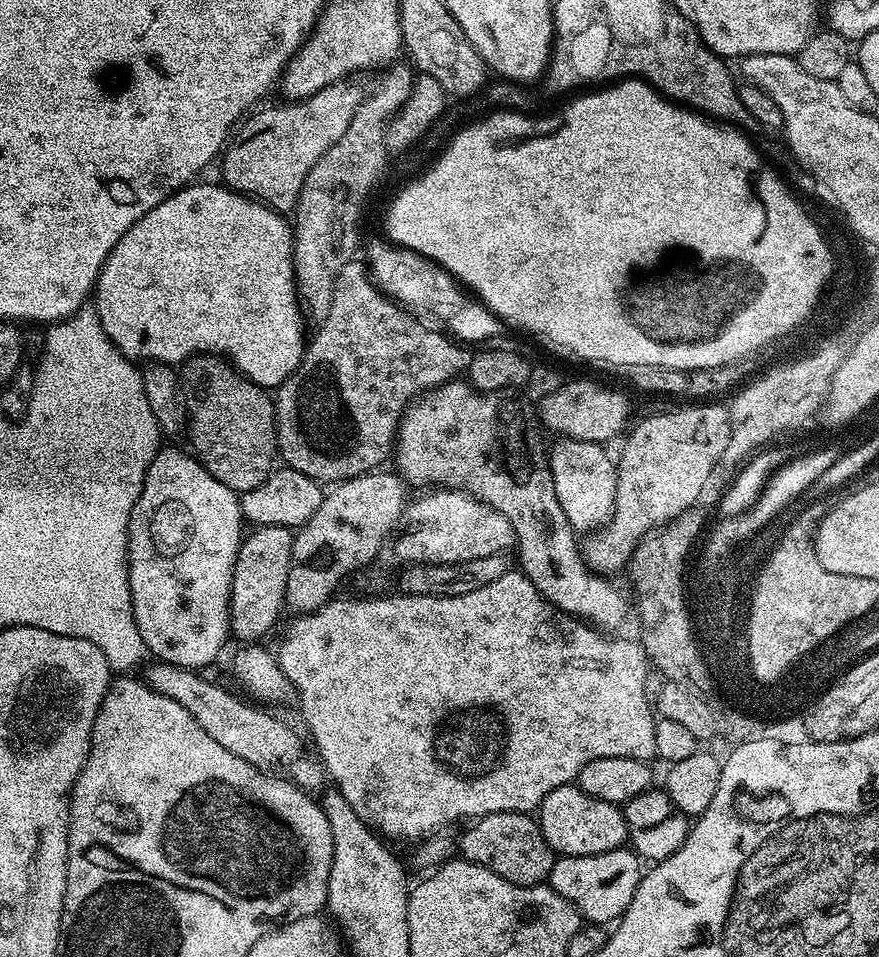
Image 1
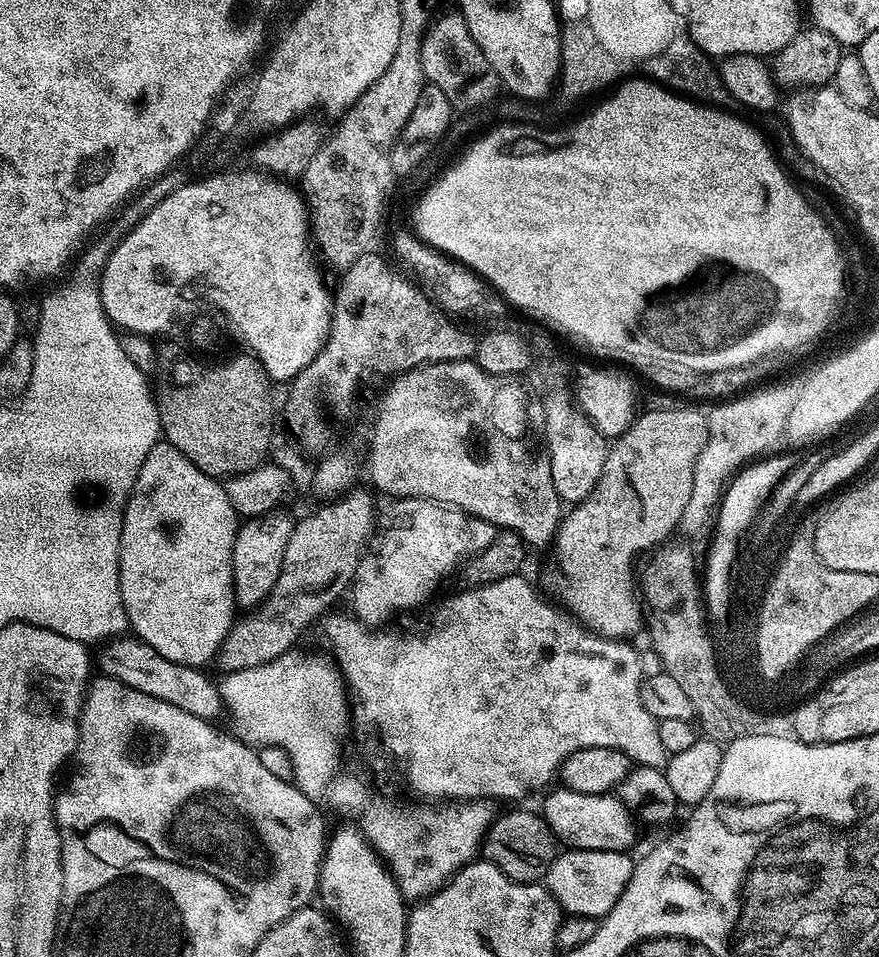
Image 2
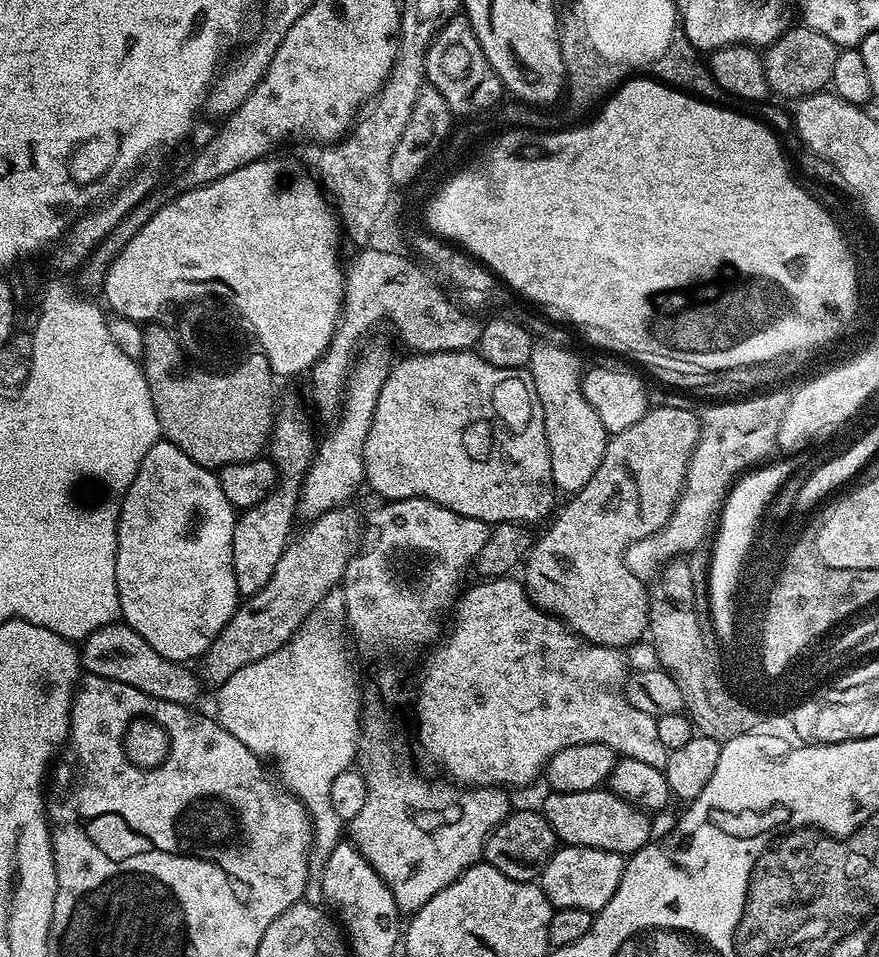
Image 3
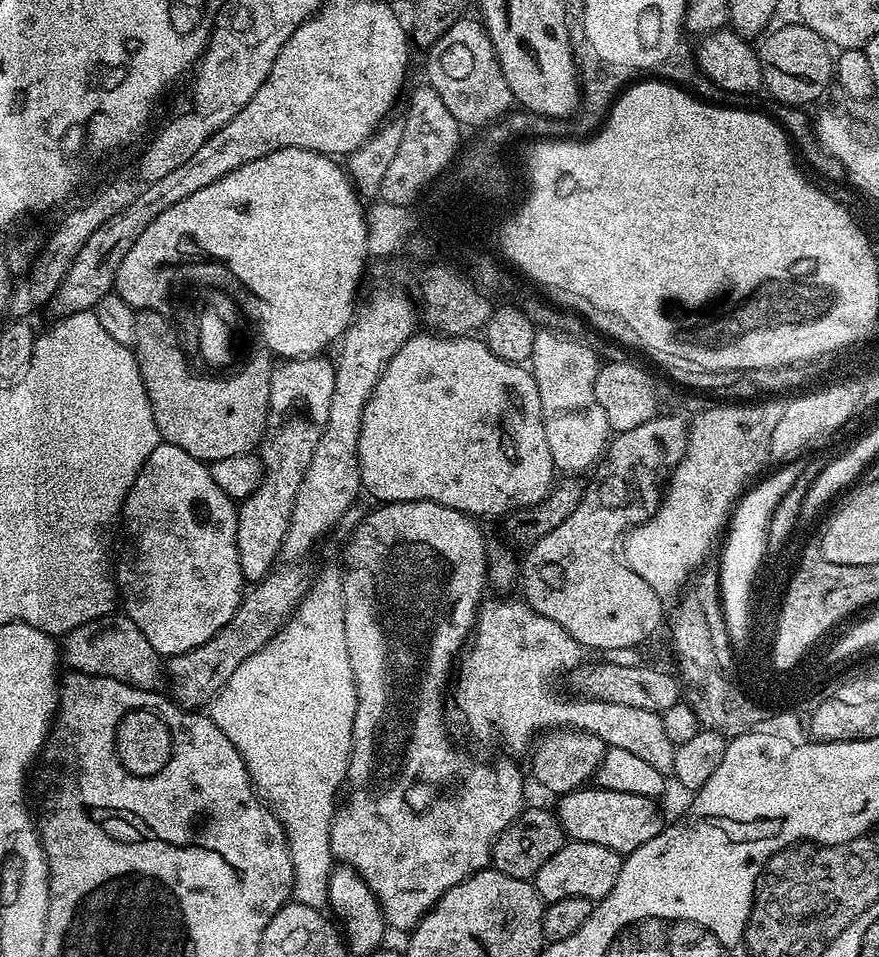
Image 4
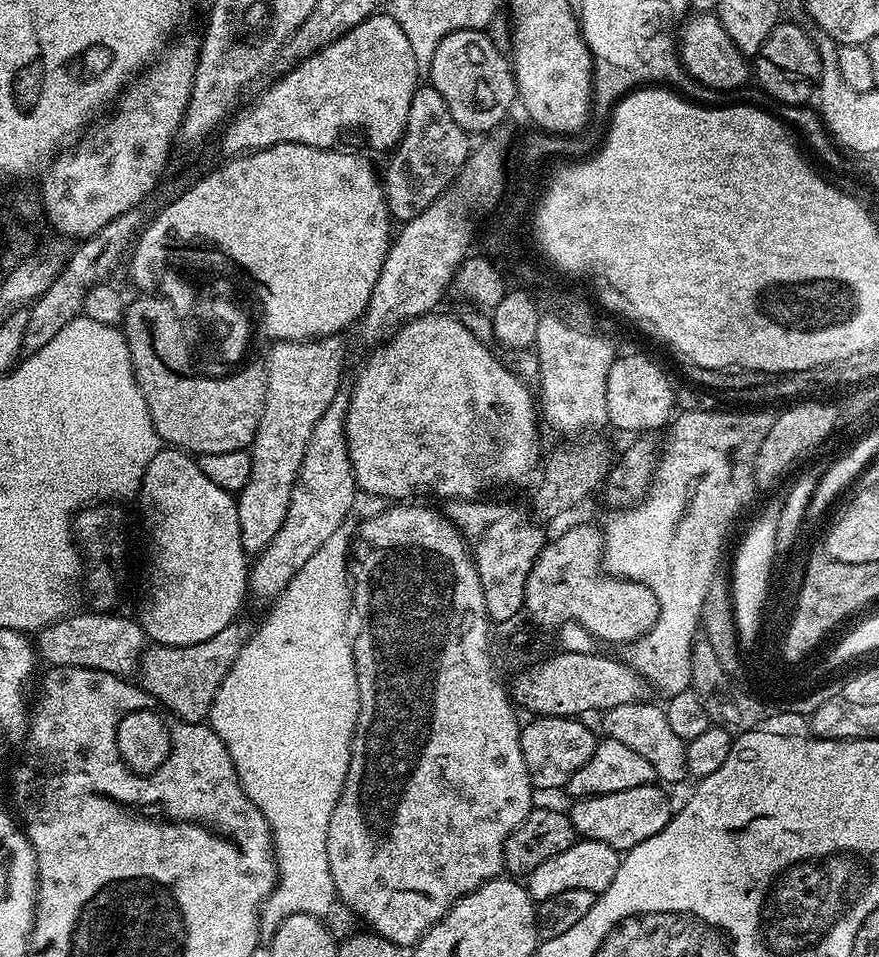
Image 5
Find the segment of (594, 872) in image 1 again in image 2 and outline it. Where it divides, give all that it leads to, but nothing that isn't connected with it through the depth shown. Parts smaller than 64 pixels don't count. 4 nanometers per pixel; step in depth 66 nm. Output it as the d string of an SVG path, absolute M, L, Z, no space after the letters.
M569 848L561 851L550 862L550 870L543 878L543 885L569 916L594 916L603 918L622 898L622 890L630 882L634 860L628 852L582 850Z

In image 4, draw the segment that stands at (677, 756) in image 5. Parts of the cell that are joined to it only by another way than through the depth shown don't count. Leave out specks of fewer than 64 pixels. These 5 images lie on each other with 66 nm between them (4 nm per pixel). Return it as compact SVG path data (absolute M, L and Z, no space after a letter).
M496 598L500 600L485 599L480 605L480 611L476 614L476 627L470 637L470 643L466 648L466 655L463 657L462 663L458 668L458 679L454 684L454 692L456 688L456 708L460 711L460 716L481 736L484 740L500 739L506 747L512 752L529 751L530 745L537 739L538 734L543 734L549 730L558 728L575 728L577 732L589 732L591 736L602 738L602 742L608 748L617 748L618 750L630 750L630 754L635 754L638 758L650 762L650 766L654 766L654 770L665 774L671 774L674 770L674 758L676 754L676 745L670 742L670 737L666 735L666 729L662 726L662 715L659 712L651 712L650 710L638 710L634 706L618 706L614 702L602 702L601 700L586 700L583 698L573 698L571 695L563 696L562 693L556 692L556 679L560 675L571 673L572 669L580 667L582 663L581 645L577 644L576 639L566 631L562 626L558 626L558 622L550 622L550 618L542 618L542 614L534 611L529 604L525 604L523 599L504 600L508 598Z

